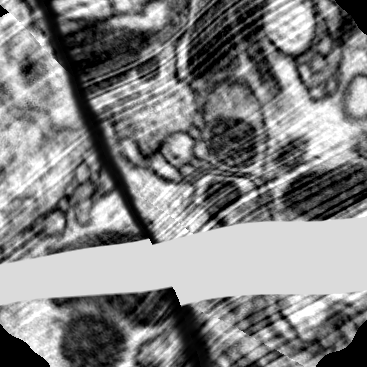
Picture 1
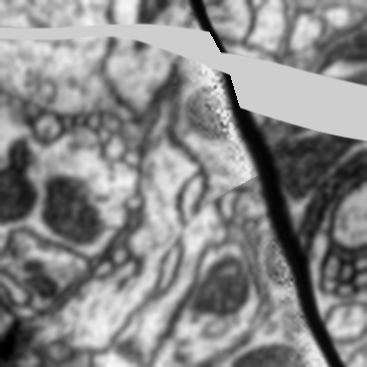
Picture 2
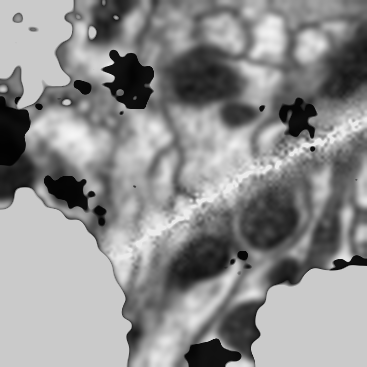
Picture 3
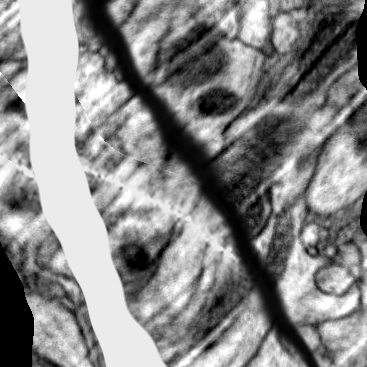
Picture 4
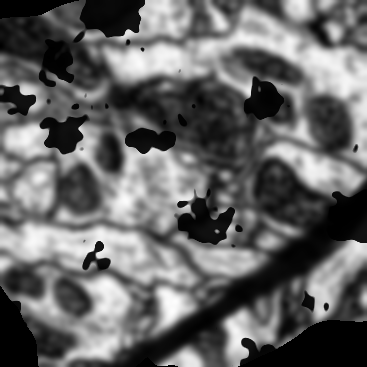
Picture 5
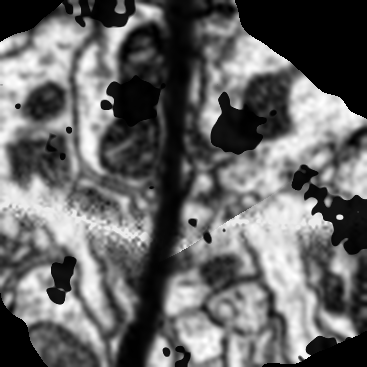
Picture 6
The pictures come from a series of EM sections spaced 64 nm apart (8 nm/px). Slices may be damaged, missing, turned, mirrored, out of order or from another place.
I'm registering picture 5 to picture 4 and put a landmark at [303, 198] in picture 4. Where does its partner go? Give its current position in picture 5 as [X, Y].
[183, 39]

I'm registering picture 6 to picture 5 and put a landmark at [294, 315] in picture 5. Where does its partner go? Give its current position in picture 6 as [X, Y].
[208, 3]

